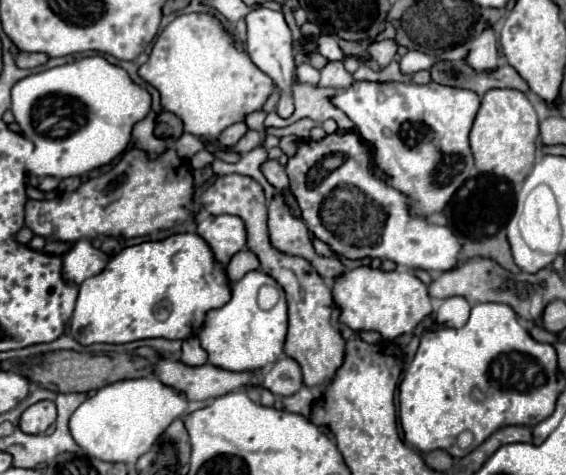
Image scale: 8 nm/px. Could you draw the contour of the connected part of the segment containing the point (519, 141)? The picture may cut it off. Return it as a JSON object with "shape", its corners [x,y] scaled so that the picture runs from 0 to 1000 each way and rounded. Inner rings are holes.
{"shape":[[[869,185],[855,198],[848,232],[841,240],[830,307],[848,362],[876,366],[901,379],[905,387],[922,387],[936,366],[947,337],[951,299],[951,244],[933,211],[933,202],[908,185]]]}

